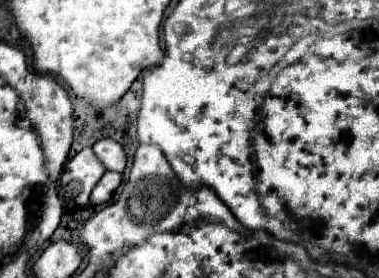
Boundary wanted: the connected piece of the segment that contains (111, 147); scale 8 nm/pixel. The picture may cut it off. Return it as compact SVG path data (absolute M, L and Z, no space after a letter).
M101 139L101 141L97 141L93 145L93 151L95 151L97 159L105 165L107 171L119 171L119 173L123 173L127 157L125 157L123 147L117 141L113 141L113 139Z

